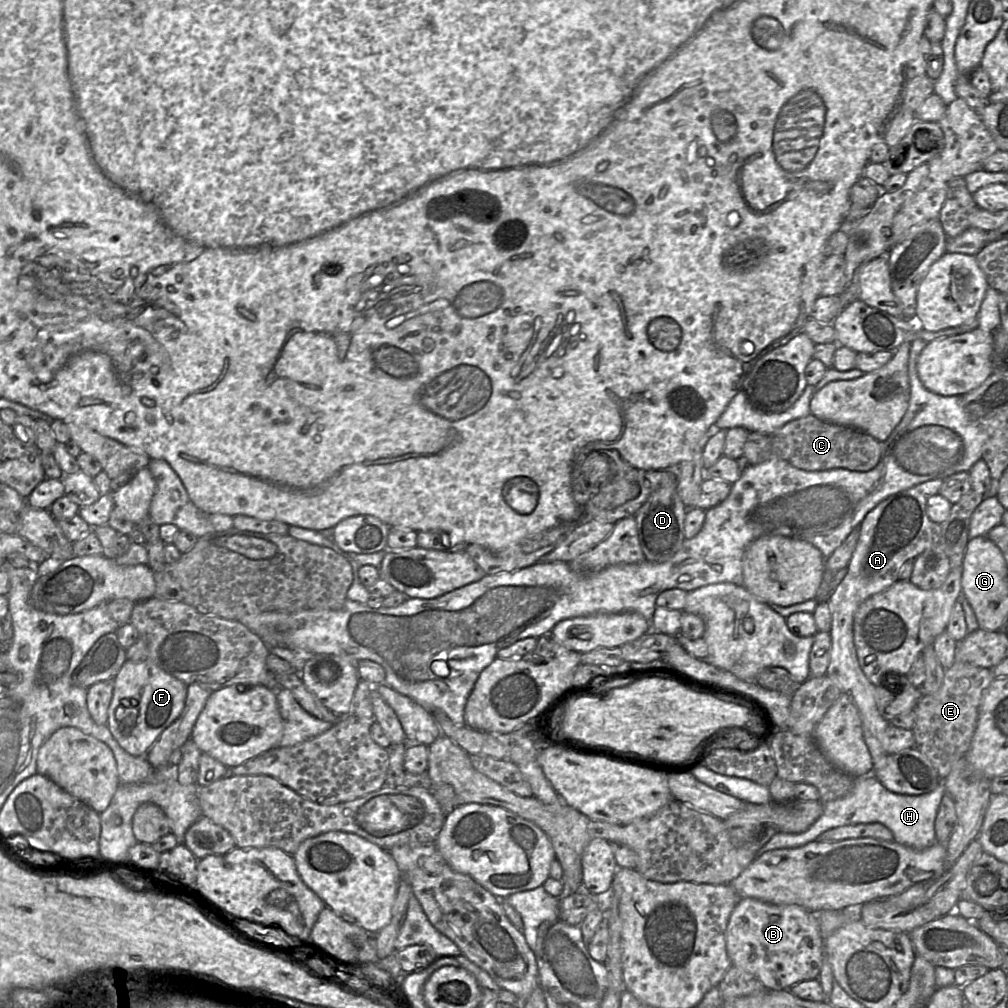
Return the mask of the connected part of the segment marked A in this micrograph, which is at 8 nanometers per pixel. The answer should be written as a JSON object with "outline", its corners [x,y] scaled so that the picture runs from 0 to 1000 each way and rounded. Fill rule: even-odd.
{"outline":[[[935,475],[923,476],[885,491],[873,498],[858,512],[852,522],[852,535],[839,563],[839,570],[821,595],[825,616],[823,624],[824,648],[819,670],[833,683],[835,688],[842,688],[848,697],[855,715],[856,732],[864,748],[867,761],[876,751],[881,749],[876,741],[876,729],[883,717],[871,705],[868,694],[869,682],[861,675],[853,663],[847,640],[847,611],[854,599],[862,592],[879,585],[892,576],[893,566],[901,556],[907,556],[917,547],[931,540],[934,521],[926,518],[921,513],[920,497],[924,492],[932,489],[935,479]]]}

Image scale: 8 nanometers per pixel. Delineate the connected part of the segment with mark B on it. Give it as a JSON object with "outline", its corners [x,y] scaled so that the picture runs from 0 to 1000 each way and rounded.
{"outline":[[[734,891],[723,910],[719,933],[725,957],[751,970],[762,982],[780,982],[795,973],[811,971],[818,950],[817,933],[810,906],[791,898],[769,898],[747,891]]]}

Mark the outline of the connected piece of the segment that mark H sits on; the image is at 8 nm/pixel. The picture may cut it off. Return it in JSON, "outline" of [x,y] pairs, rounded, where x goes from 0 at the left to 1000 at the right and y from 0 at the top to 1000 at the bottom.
{"outline":[[[867,769],[850,771],[840,789],[816,797],[815,809],[800,824],[791,827],[771,826],[755,841],[751,848],[764,843],[797,839],[810,834],[815,826],[825,821],[868,815],[876,817],[884,823],[888,835],[908,842],[917,842],[929,835],[928,812],[938,787],[938,782],[933,777],[928,784],[919,788],[889,788],[878,782]]]}

